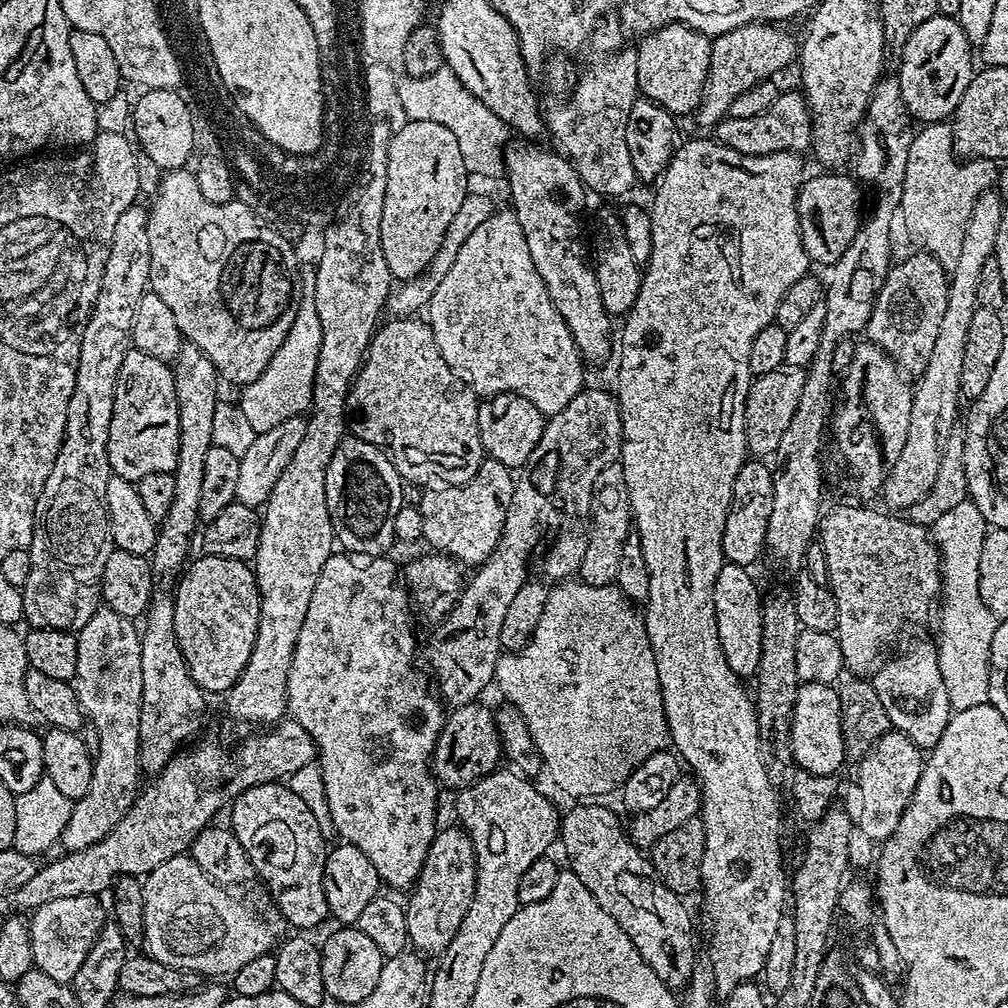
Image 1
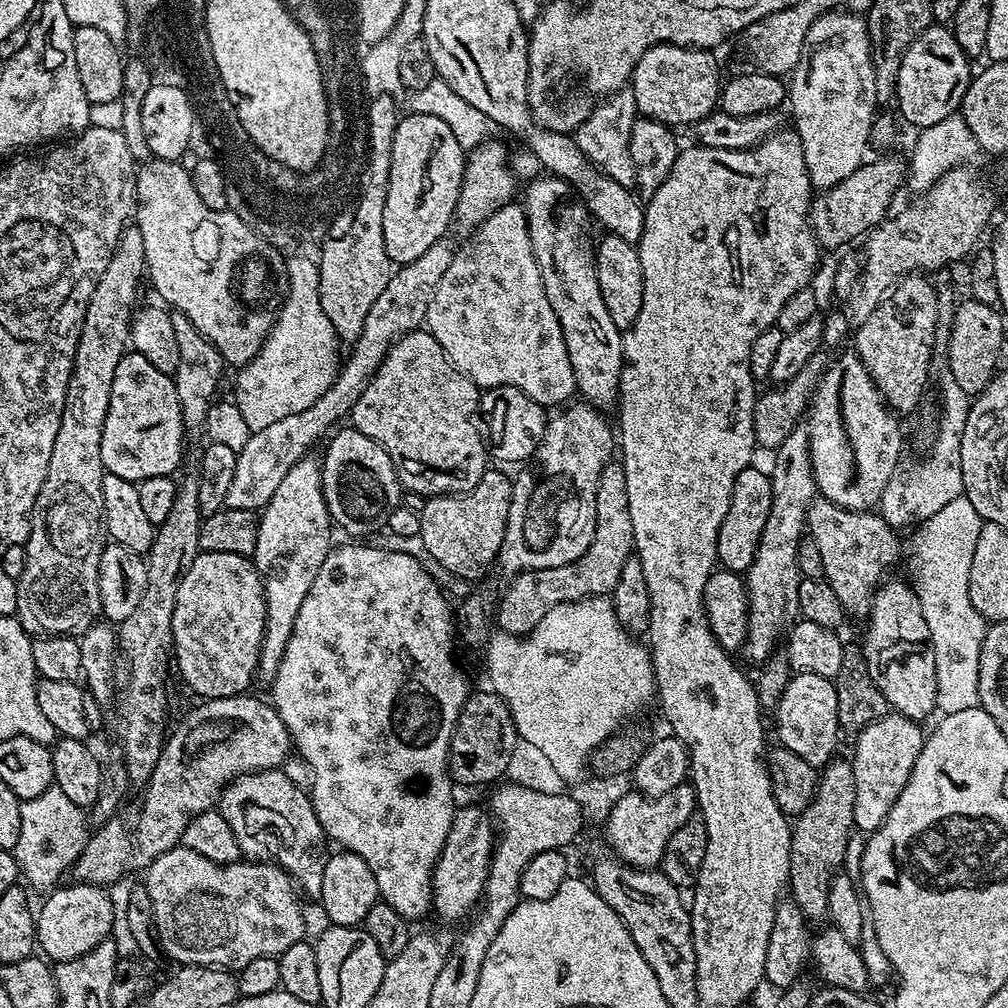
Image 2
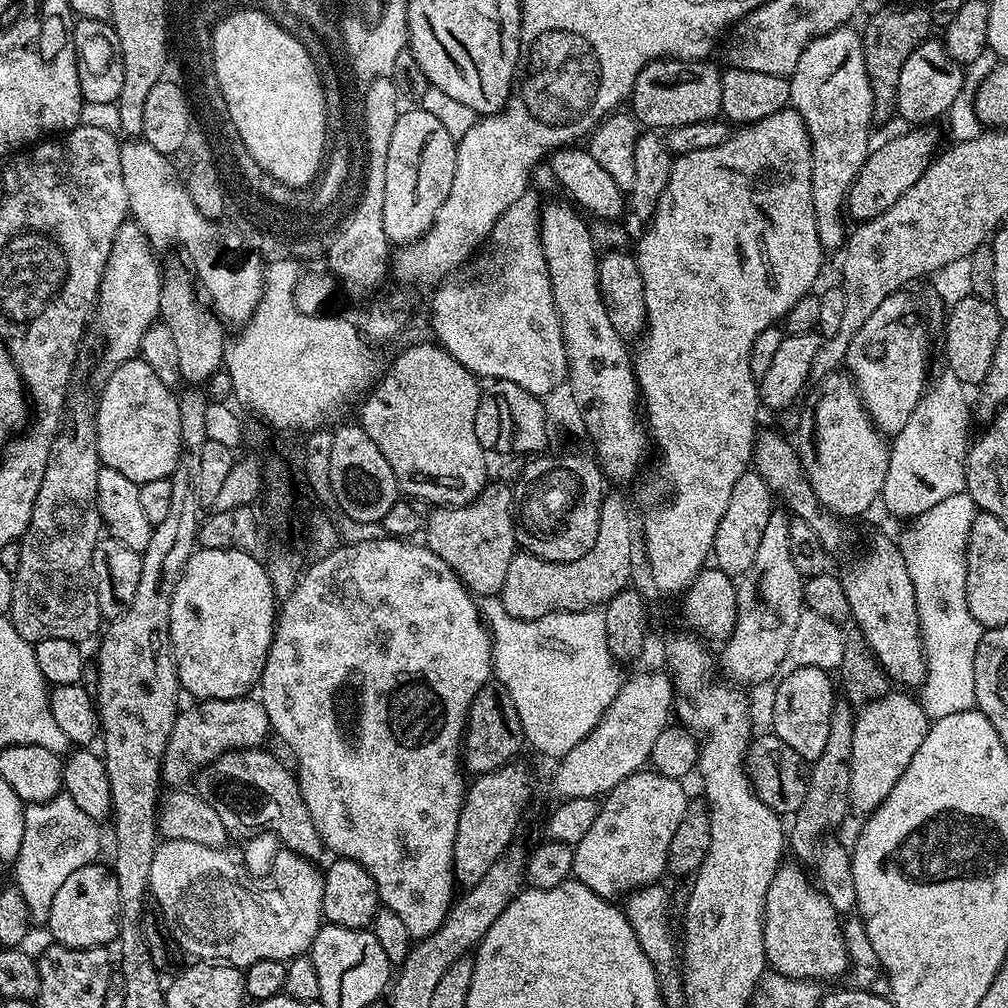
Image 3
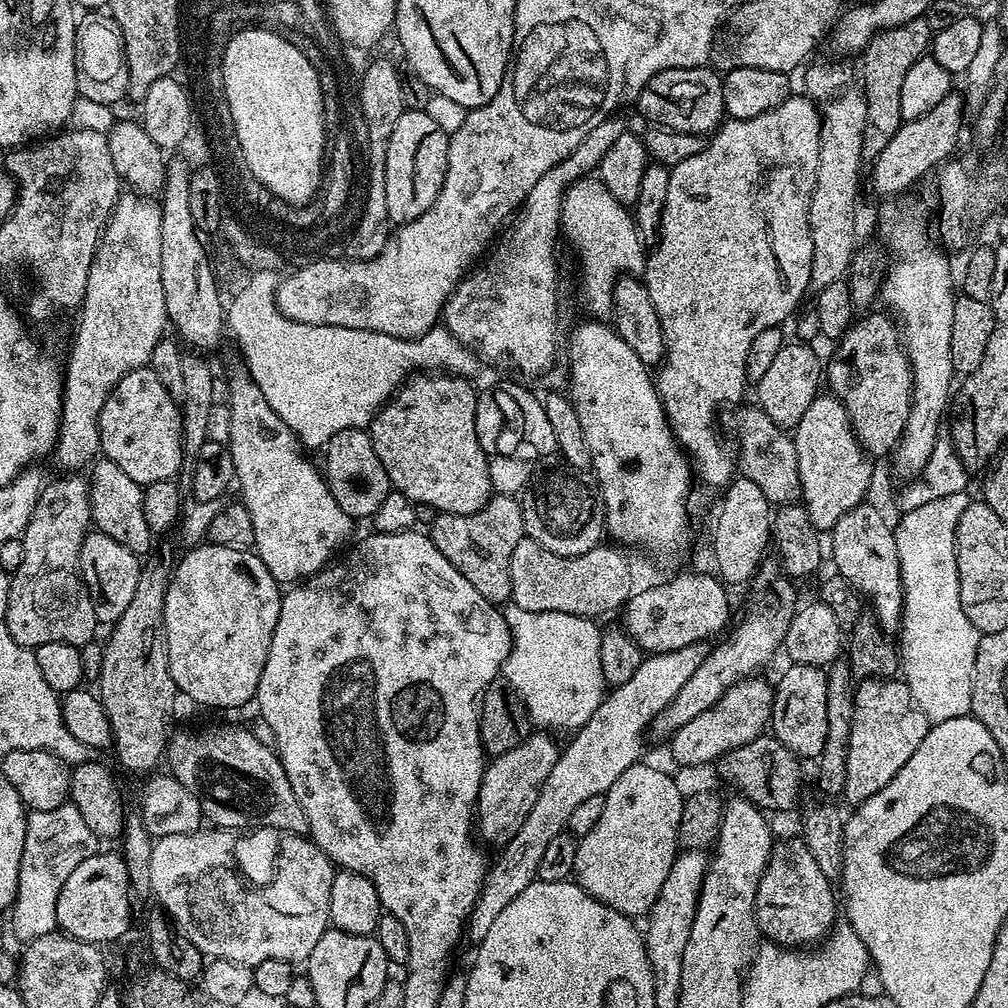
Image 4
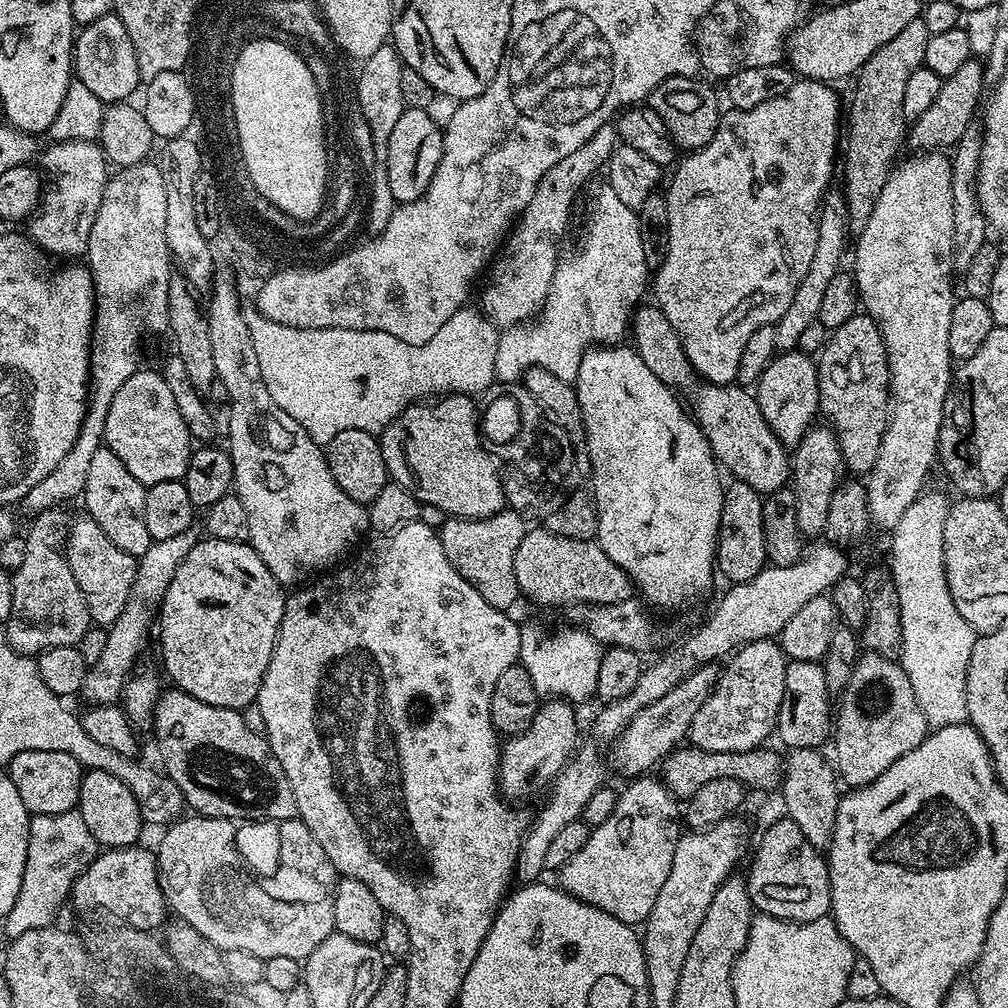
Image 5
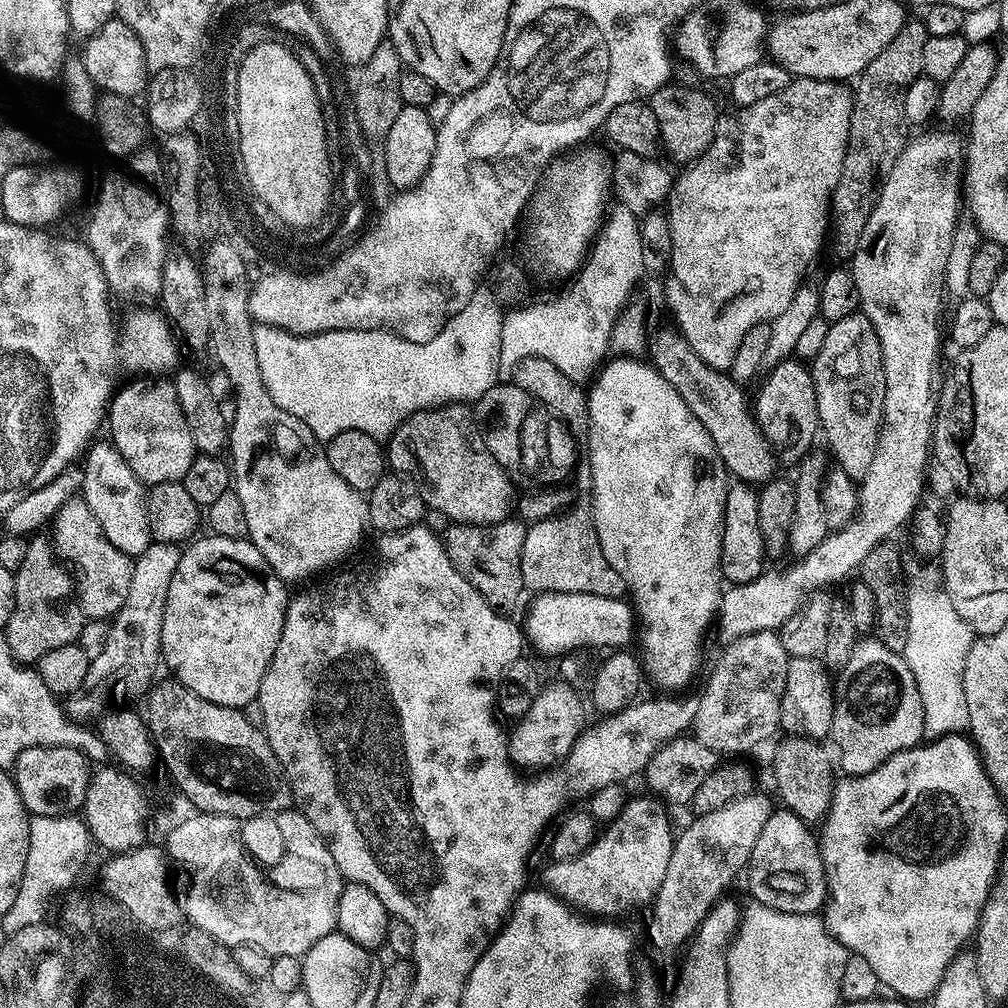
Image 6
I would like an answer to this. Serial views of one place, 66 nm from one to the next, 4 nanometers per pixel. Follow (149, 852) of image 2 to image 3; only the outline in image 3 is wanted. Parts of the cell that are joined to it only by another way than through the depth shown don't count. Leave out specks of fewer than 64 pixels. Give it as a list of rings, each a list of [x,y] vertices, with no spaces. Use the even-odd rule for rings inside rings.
[[[259,699],[201,700],[193,705],[193,708],[185,707],[177,715],[174,730],[170,730],[162,769],[165,785],[191,785],[197,772],[215,762],[222,754],[241,748],[261,747],[265,743],[263,740],[270,736],[268,715]]]

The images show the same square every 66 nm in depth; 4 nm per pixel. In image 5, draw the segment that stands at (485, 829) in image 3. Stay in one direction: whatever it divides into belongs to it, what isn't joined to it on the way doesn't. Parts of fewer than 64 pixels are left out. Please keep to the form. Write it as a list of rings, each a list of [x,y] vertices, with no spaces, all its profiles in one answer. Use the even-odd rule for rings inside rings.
[[[545,699],[529,720],[528,727],[503,745],[498,784],[509,797],[532,796],[539,788],[547,789],[569,763],[572,747],[576,744],[576,712],[572,708],[575,707],[569,701]]]

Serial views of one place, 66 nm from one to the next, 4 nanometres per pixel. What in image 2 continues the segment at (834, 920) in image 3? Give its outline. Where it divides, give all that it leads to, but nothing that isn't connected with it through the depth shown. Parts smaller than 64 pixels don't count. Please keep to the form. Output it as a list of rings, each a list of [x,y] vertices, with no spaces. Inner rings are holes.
[[[784,902],[776,909],[776,921],[774,930],[770,934],[770,946],[766,954],[766,970],[764,979],[770,985],[773,984],[776,990],[783,990],[790,987],[795,980],[805,975],[804,967],[811,958],[816,963],[816,972],[824,979],[825,985],[834,988],[845,988],[851,992],[861,994],[867,993],[870,988],[868,971],[860,957],[860,949],[855,943],[847,941],[846,938],[833,926],[828,926],[824,933],[813,942],[812,948],[808,945],[809,921],[793,902]]]

